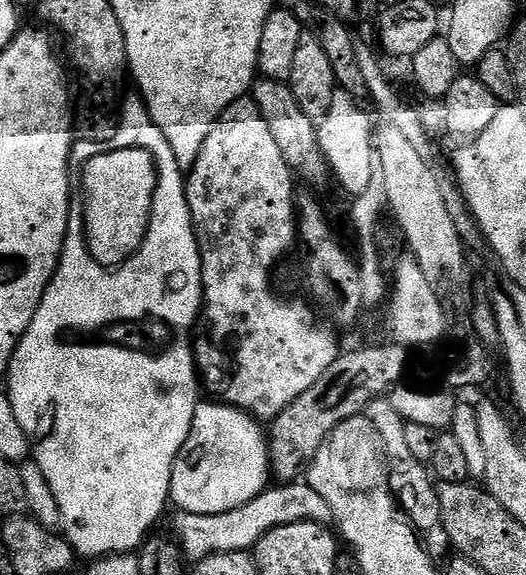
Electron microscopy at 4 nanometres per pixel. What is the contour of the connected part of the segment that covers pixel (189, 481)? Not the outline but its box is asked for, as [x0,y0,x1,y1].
[170,402,269,514]

